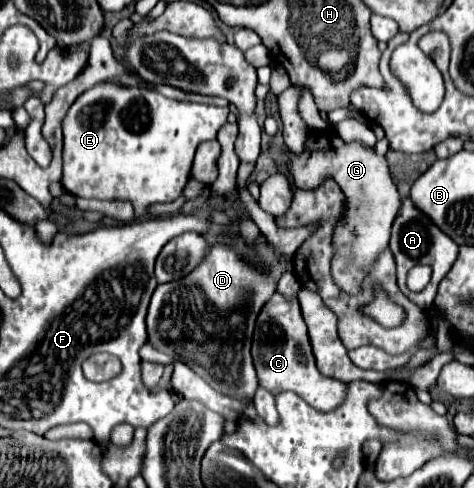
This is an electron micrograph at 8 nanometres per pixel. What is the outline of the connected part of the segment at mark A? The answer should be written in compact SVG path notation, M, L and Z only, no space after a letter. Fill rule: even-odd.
M410 197L402 201L402 209L392 225L392 239L390 239L390 251L394 255L394 261L396 261L396 267L398 267L398 287L402 289L402 293L412 301L416 303L418 307L422 309L428 309L436 297L436 289L438 289L438 283L442 281L442 277L450 271L450 267L454 265L456 261L456 255L458 255L458 245L446 235L442 233L422 211L418 211ZM414 265L430 265L432 267L432 281L426 285L424 291L420 293L412 293L408 287L406 287L406 275L408 271L414 267Z

